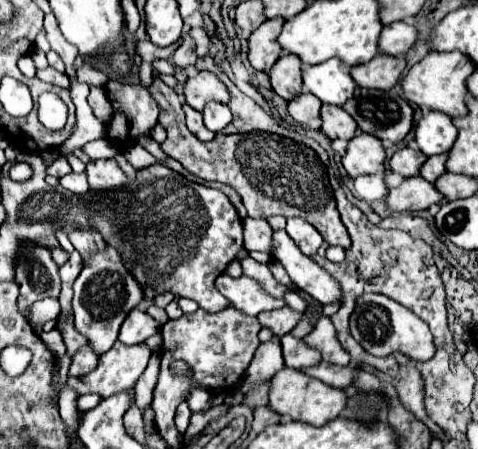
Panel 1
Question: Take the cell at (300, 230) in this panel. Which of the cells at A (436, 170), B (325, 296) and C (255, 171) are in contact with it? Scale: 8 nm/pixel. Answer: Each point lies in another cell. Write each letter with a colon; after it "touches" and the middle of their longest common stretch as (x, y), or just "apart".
A: apart
B: touches (297, 244)
C: touches (309, 223)

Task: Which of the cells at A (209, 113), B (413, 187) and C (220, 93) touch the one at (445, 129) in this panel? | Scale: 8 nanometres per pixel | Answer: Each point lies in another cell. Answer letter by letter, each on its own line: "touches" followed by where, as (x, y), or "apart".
A: apart
B: apart
C: apart

